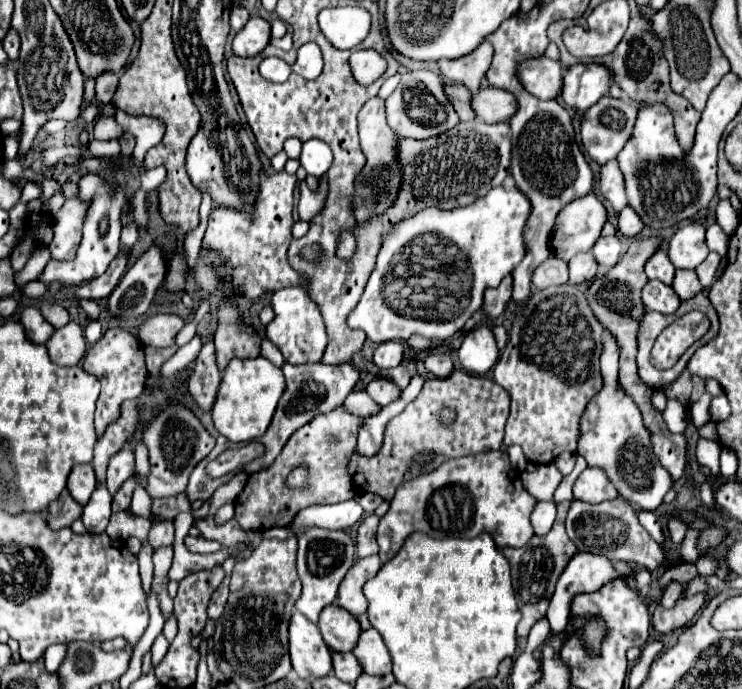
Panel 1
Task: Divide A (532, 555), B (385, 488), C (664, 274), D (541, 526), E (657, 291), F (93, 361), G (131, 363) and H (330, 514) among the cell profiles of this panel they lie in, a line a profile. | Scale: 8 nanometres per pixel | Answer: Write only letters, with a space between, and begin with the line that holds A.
A
B
C
D
E
F G
H

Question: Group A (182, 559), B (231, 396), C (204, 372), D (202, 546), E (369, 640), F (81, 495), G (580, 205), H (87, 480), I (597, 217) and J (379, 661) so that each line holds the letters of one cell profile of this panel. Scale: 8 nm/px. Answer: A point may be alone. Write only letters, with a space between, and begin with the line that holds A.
A
B
C
D
E J
F H
G I

